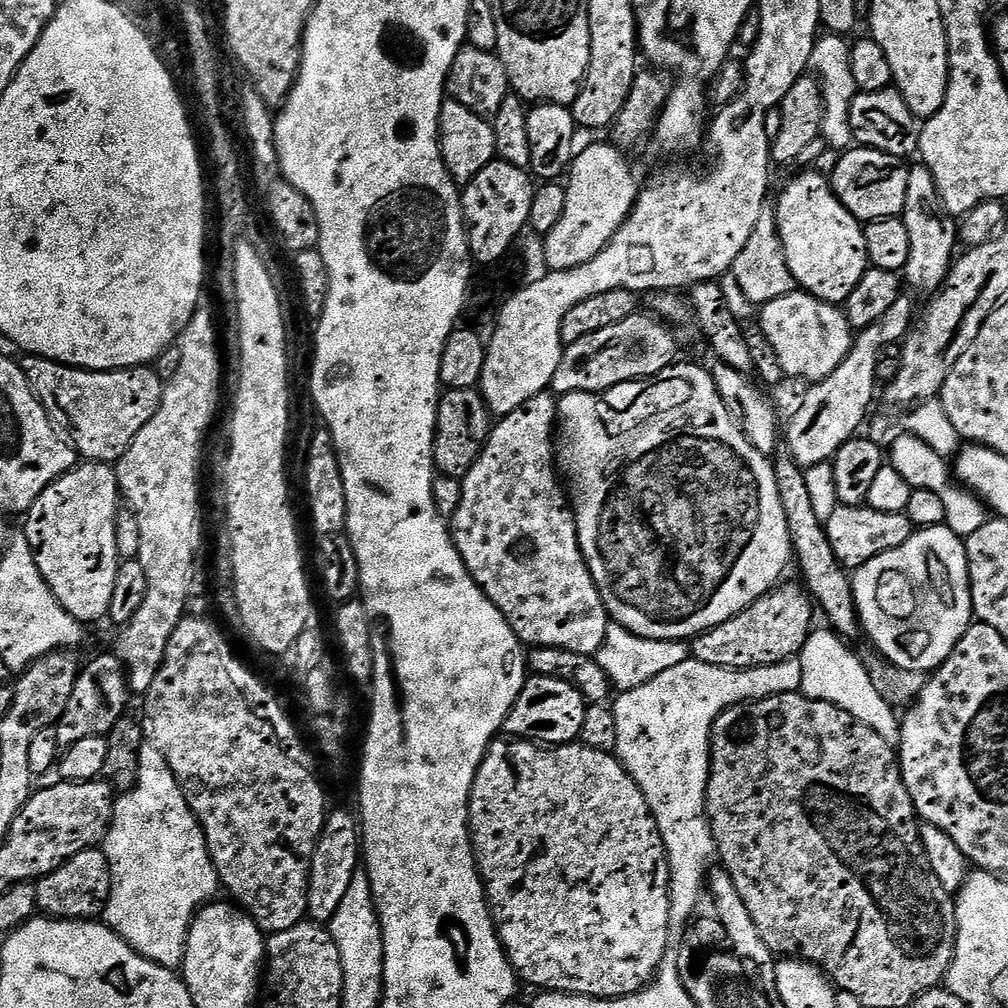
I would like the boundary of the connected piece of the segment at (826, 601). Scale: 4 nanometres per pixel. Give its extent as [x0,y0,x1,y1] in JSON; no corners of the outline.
[774,454,861,641]

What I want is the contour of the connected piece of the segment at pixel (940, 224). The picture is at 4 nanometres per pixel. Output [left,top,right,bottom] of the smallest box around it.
[902,162,958,294]

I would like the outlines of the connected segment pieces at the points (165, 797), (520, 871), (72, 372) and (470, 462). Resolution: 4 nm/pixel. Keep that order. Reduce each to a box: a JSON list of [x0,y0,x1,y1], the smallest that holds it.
[[102,742,221,969],[468,738,672,1000],[19,355,165,465],[432,388,494,478]]

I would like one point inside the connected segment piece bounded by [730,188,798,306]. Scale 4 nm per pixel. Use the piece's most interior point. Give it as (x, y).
(760, 271)

